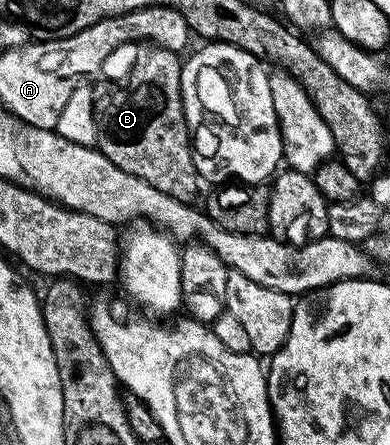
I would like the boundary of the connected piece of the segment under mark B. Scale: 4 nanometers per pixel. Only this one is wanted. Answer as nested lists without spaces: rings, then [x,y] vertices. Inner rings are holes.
[[[156,47],[148,50],[133,65],[125,86],[118,93],[105,93],[96,98],[95,116],[97,132],[96,148],[101,150],[115,167],[143,179],[143,183],[151,183],[151,187],[159,187],[167,195],[180,201],[196,202],[197,192],[203,188],[197,175],[193,147],[189,135],[189,124],[185,118],[183,95],[181,94],[182,58],[178,54]]]

